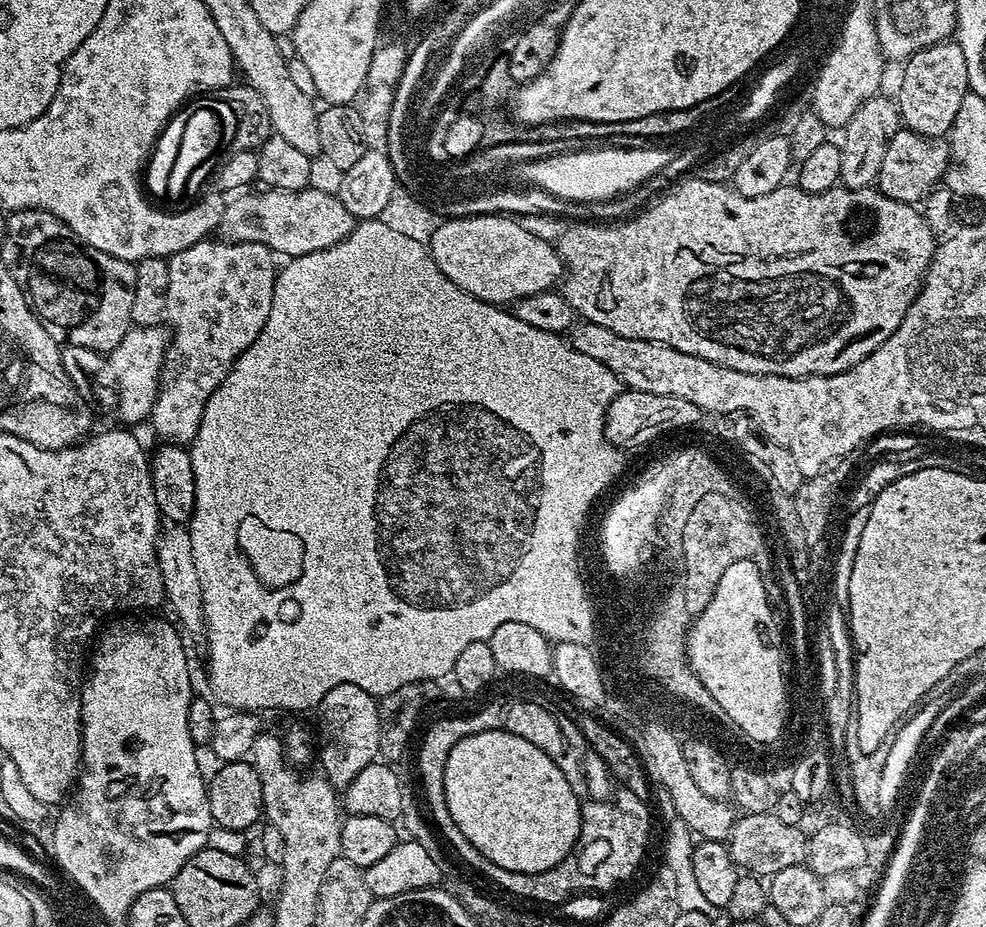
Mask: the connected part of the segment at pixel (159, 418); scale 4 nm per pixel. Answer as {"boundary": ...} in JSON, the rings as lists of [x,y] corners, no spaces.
{"boundary":[[[207,238],[200,240],[196,245],[186,246],[186,250],[178,250],[172,256],[167,257],[168,269],[170,270],[170,283],[166,289],[166,306],[164,307],[164,320],[170,329],[170,344],[174,349],[174,356],[180,360],[176,360],[167,365],[166,371],[160,377],[160,393],[156,396],[156,401],[152,407],[150,417],[150,425],[161,437],[161,441],[169,444],[179,444],[181,446],[191,445],[193,438],[196,437],[196,428],[200,424],[200,416],[204,413],[206,402],[210,398],[210,394],[219,386],[221,380],[228,374],[229,368],[235,364],[238,357],[245,352],[254,342],[254,338],[258,338],[258,334],[262,334],[262,326],[266,326],[266,318],[270,314],[270,306],[274,298],[274,282],[276,281],[276,273],[278,271],[277,257],[271,248],[267,248],[264,244],[258,242],[225,242],[220,238]]]}

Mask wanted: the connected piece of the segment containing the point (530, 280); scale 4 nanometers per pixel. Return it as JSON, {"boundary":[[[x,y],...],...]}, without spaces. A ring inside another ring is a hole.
{"boundary":[[[508,214],[444,218],[427,246],[438,262],[438,270],[454,286],[462,286],[466,294],[487,304],[511,306],[530,294],[555,289],[564,275],[564,263],[555,247],[520,224]]]}

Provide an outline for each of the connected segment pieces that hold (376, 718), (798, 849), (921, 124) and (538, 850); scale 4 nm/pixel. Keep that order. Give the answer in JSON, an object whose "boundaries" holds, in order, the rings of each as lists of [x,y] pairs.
{"boundaries":[[[[339,684],[334,686],[334,690],[330,690],[326,694],[326,698],[322,698],[320,704],[316,705],[314,715],[316,715],[316,732],[320,735],[320,748],[318,744],[319,771],[328,777],[333,788],[343,790],[362,770],[366,770],[366,766],[370,766],[379,757],[380,706],[377,697],[371,696],[366,690],[362,690],[362,686]]],[[[775,811],[764,813],[744,812],[737,815],[732,833],[728,835],[727,845],[730,858],[737,869],[761,878],[771,878],[778,870],[786,870],[786,866],[803,864],[808,859],[809,837],[804,836],[803,827],[786,826]]],[[[951,39],[943,40],[934,46],[926,46],[913,52],[903,68],[904,73],[900,76],[900,96],[898,95],[903,127],[920,136],[947,137],[952,131],[954,114],[958,114],[958,106],[962,106],[962,98],[966,98],[969,92],[962,47]]],[[[504,728],[471,734],[470,737],[462,738],[450,750],[445,764],[444,794],[446,796],[446,806],[450,810],[450,818],[454,818],[458,830],[462,830],[462,834],[466,834],[466,838],[470,838],[470,842],[474,847],[482,850],[482,854],[486,854],[486,858],[490,858],[490,862],[494,862],[500,869],[505,868],[506,870],[514,870],[515,872],[545,872],[568,859],[579,841],[582,800],[576,791],[572,789],[570,782],[566,782],[566,774],[562,774],[562,770],[558,770],[558,766],[545,752],[538,750],[538,746],[530,743],[528,737],[516,736]]]]}

